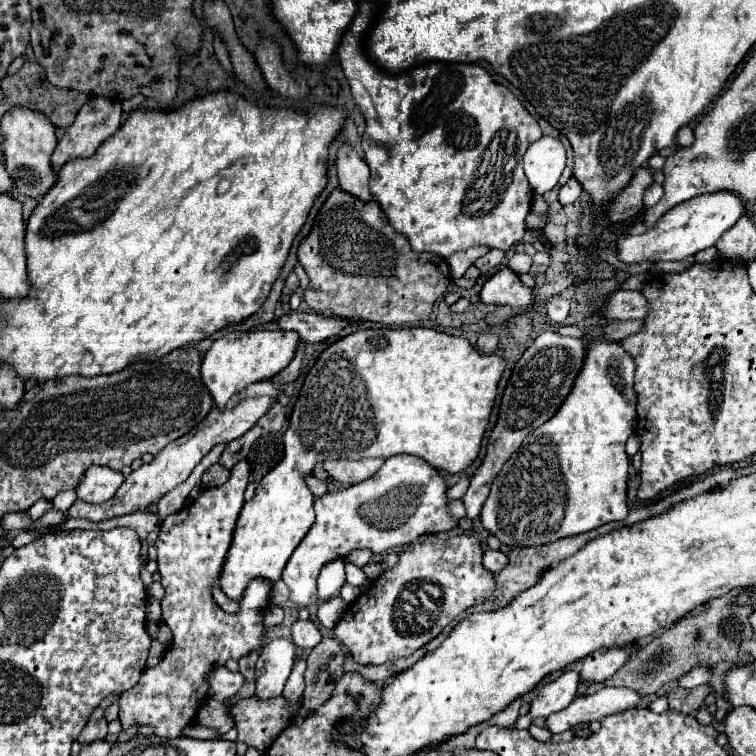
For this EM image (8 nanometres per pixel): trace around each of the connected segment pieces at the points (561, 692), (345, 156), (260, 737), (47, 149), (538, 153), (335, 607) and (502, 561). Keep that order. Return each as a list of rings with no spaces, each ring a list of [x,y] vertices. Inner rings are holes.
[[[565,671],[559,679],[547,683],[541,687],[539,697],[533,699],[529,715],[519,716],[515,722],[515,729],[527,729],[535,717],[549,717],[555,711],[565,709],[577,693],[579,685],[579,673],[577,671]]]
[[[347,145],[339,149],[337,175],[339,175],[339,185],[345,193],[355,195],[361,201],[371,201],[373,199],[373,195],[369,191],[369,167]]]
[[[249,697],[239,701],[229,709],[229,715],[235,719],[235,727],[239,731],[237,741],[255,747],[265,753],[275,737],[289,725],[291,705],[283,697],[259,701],[257,697]]]
[[[11,109],[7,117],[3,117],[3,151],[5,151],[5,169],[11,175],[19,193],[25,193],[33,199],[41,199],[53,185],[57,171],[53,171],[51,155],[57,147],[55,127],[41,113],[31,113],[29,109]]]
[[[549,135],[541,137],[525,151],[523,167],[527,169],[527,179],[537,195],[551,191],[565,169],[563,143]]]
[[[331,597],[329,601],[321,603],[319,609],[317,609],[317,617],[319,617],[319,623],[327,629],[333,629],[337,619],[343,615],[343,609],[345,609],[345,601],[341,597]]]
[[[487,549],[485,555],[483,555],[483,565],[491,571],[491,573],[497,573],[501,571],[505,565],[509,563],[507,555],[503,551],[493,551],[493,549]]]

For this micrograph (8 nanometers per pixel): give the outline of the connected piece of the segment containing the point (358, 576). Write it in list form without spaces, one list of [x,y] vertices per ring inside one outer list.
[[[345,563],[346,581],[355,586],[361,587],[363,581],[367,581],[367,575],[363,573],[363,569],[351,565],[351,563]]]

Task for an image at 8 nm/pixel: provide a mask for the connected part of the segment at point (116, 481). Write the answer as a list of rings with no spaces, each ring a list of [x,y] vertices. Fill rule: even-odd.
[[[95,467],[87,471],[87,477],[83,477],[81,485],[77,485],[77,495],[83,501],[89,503],[103,503],[109,501],[119,485],[123,483],[123,473],[113,471],[107,467]]]

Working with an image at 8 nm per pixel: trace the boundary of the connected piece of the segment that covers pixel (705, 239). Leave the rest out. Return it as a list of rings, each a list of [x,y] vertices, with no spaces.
[[[719,191],[719,193],[709,193],[709,195],[699,195],[693,199],[687,199],[675,207],[671,207],[667,213],[663,213],[659,217],[659,221],[655,225],[647,225],[645,221],[637,221],[633,223],[633,227],[625,233],[621,233],[617,237],[617,257],[623,263],[643,263],[643,261],[681,261],[685,257],[691,257],[707,247],[713,247],[715,241],[723,235],[723,231],[727,231],[731,225],[735,225],[735,221],[743,215],[745,205],[739,201],[737,193],[727,193],[727,191]]]

